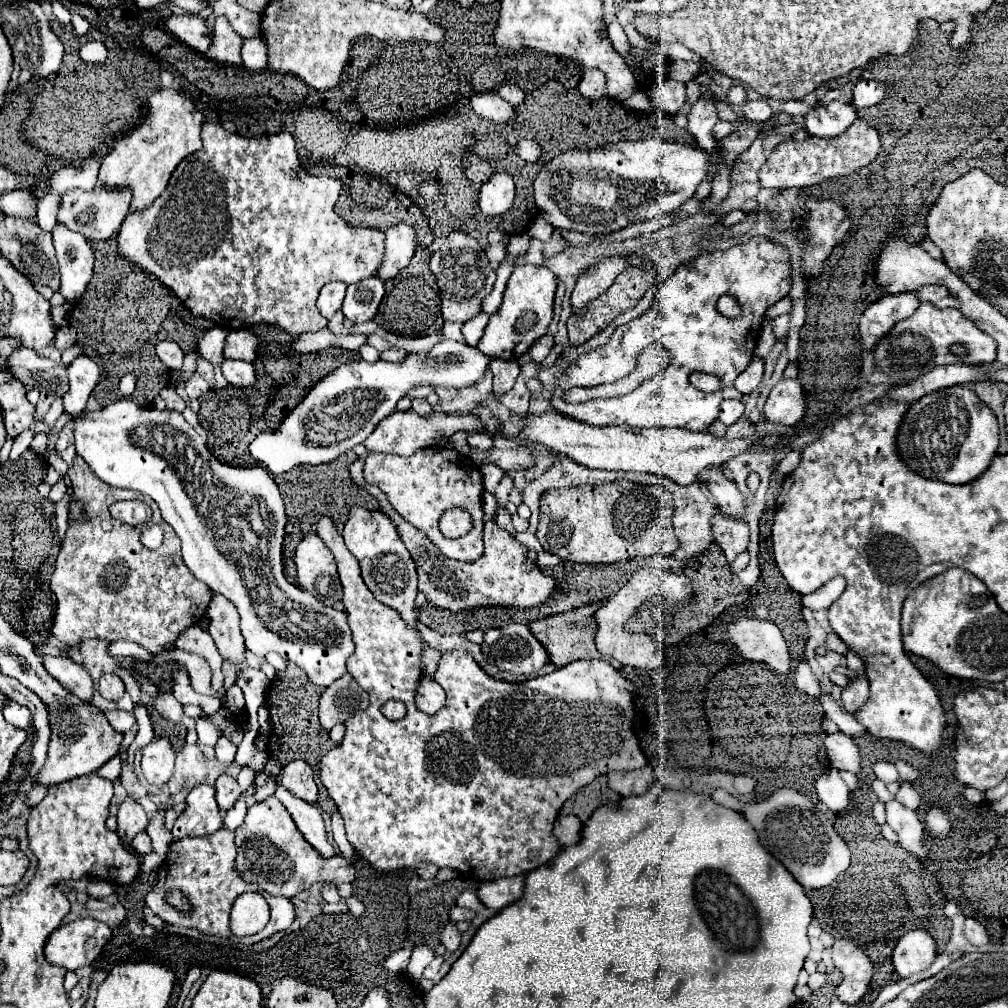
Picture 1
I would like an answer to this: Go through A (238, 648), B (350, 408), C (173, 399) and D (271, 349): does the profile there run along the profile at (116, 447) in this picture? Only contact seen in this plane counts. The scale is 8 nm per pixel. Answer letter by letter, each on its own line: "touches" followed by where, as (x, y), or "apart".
A: touches (237, 613)
B: touches (265, 469)
C: touches (174, 409)
D: touches (222, 461)

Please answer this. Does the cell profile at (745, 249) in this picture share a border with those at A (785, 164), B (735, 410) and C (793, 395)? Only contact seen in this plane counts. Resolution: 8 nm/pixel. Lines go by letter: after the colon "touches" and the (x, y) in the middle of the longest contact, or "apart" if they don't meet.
A: apart
B: touches (726, 399)
C: apart

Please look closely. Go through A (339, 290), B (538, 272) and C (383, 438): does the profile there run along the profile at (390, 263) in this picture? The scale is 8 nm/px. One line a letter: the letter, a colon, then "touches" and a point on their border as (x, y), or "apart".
A: apart
B: apart
C: apart

